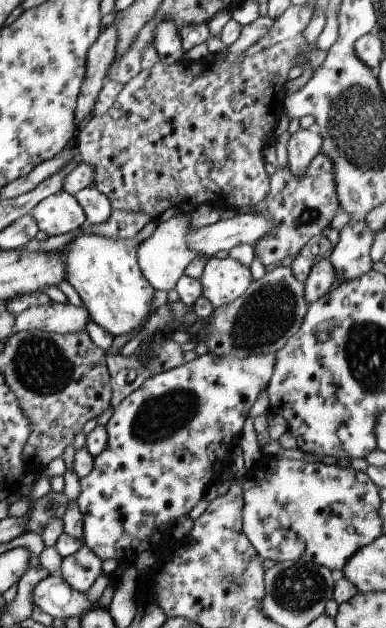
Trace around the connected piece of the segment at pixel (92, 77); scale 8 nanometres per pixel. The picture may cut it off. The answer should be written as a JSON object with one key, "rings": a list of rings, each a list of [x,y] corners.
{"rings":[[[110,17],[105,22],[97,41],[87,51],[85,79],[81,83],[74,113],[78,126],[84,124],[93,115],[92,111],[98,93],[103,87],[103,80],[115,59],[115,45],[117,45],[117,31],[115,31],[115,22]]]}

